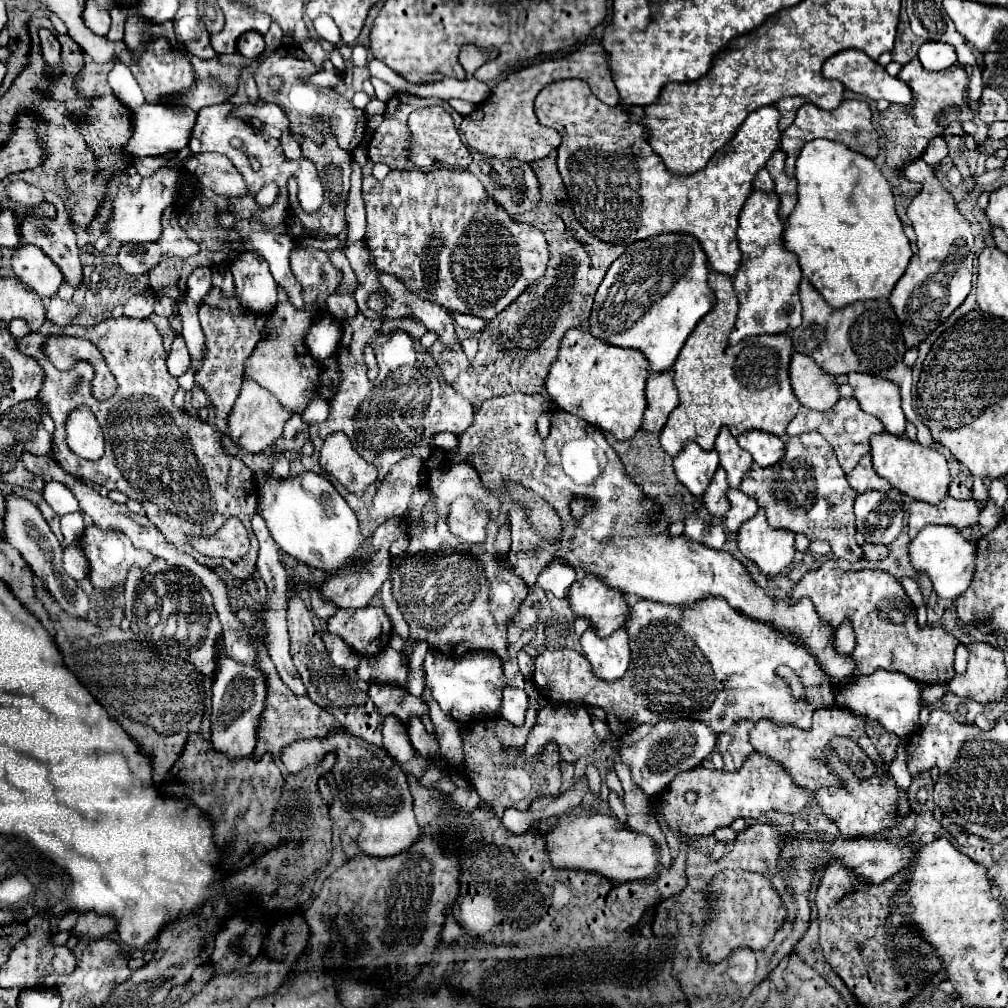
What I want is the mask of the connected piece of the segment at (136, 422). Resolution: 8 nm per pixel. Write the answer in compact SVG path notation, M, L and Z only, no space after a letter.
M122 316L104 320L92 328L74 324L64 328L64 334L86 334L86 340L102 352L118 384L114 400L106 400L106 454L96 462L82 460L70 452L64 434L64 418L68 418L76 406L96 402L90 392L92 366L78 362L70 372L56 370L42 350L48 334L60 334L60 326L46 322L36 338L30 336L30 344L20 340L18 348L26 356L32 356L46 372L38 398L46 404L48 414L56 424L52 446L54 460L68 470L68 474L104 486L108 492L124 492L128 498L140 502L148 508L148 518L156 528L182 552L192 550L188 538L202 534L212 536L230 516L236 516L250 528L258 498L254 472L240 458L224 452L222 434L218 430L210 424L202 424L198 418L194 420L186 410L174 406L172 398L178 390L178 382L168 374L168 352L150 320Z

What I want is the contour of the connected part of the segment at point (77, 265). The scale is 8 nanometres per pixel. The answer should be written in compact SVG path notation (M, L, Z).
M54 198L54 200L56 200L56 202L52 202L52 204L58 208L56 220L48 220L48 218L42 218L42 216L36 218L36 216L30 216L30 214L24 216L24 220L22 220L22 224L20 224L22 242L24 242L24 244L34 244L34 246L38 246L50 260L54 260L54 262L60 266L66 282L68 282L70 286L78 288L78 286L82 284L84 274L82 274L80 252L78 252L78 246L76 246L76 234L74 234L74 228L72 228L70 218L68 218L68 214L66 214L64 202L62 202L60 198Z

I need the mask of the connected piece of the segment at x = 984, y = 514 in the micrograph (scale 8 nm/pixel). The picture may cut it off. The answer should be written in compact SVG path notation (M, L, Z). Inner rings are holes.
M988 500L988 502L986 502L986 508L980 512L980 518L978 518L980 532L982 532L982 534L992 532L992 530L996 528L996 524L998 524L998 518L1000 518L1000 516L1002 516L1002 510L1000 510L1000 508L996 508L994 500Z

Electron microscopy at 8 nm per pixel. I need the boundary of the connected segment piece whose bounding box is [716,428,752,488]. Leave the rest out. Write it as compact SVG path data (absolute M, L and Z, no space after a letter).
M722 428L718 434L716 452L720 454L720 468L726 470L728 486L738 488L742 482L742 476L752 466L752 456L738 446L736 438L730 434L728 428Z

